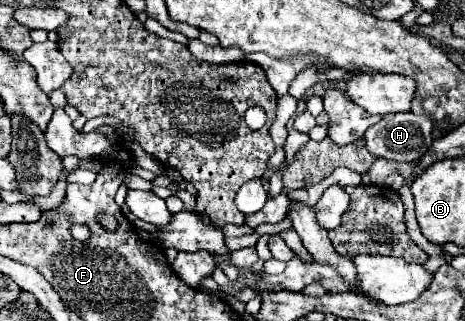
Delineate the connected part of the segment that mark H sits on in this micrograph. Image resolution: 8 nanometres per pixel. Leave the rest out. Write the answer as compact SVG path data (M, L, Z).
M392 113L384 115L380 123L370 127L364 135L366 147L374 157L384 157L392 161L418 161L424 151L432 143L432 119L428 115L414 115L414 113Z

